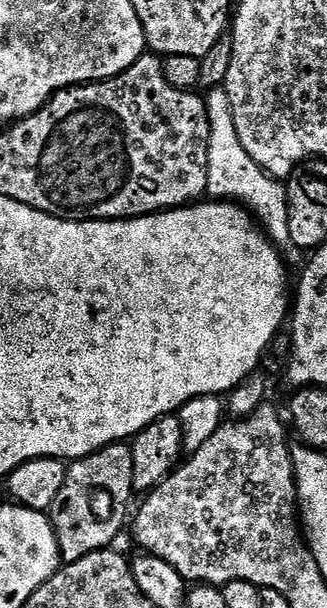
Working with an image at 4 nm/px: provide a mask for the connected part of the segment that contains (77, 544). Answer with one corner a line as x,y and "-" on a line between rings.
129,442
114,443
83,459
73,460
66,469
64,489
60,489
48,512
58,537
63,564
80,561
80,557
88,557
88,553
93,551
107,550
113,544
110,542
121,533
122,526
125,523
127,526
131,514
130,498
135,498
135,495

